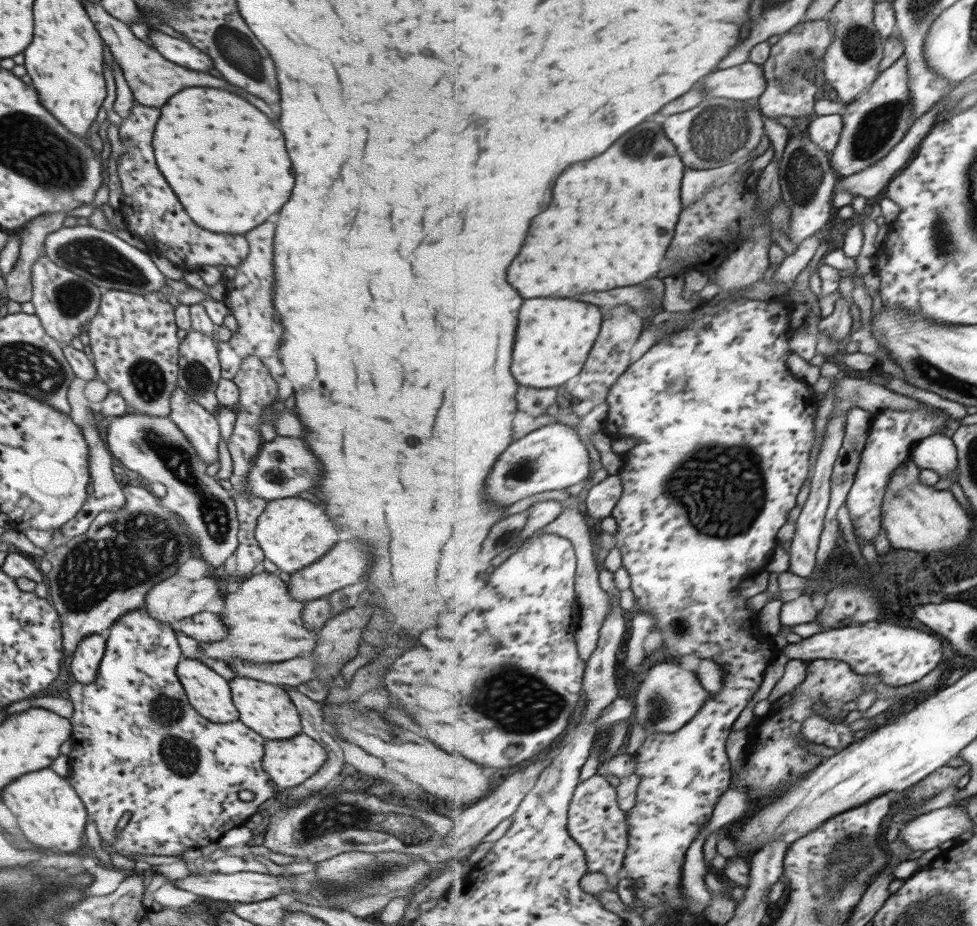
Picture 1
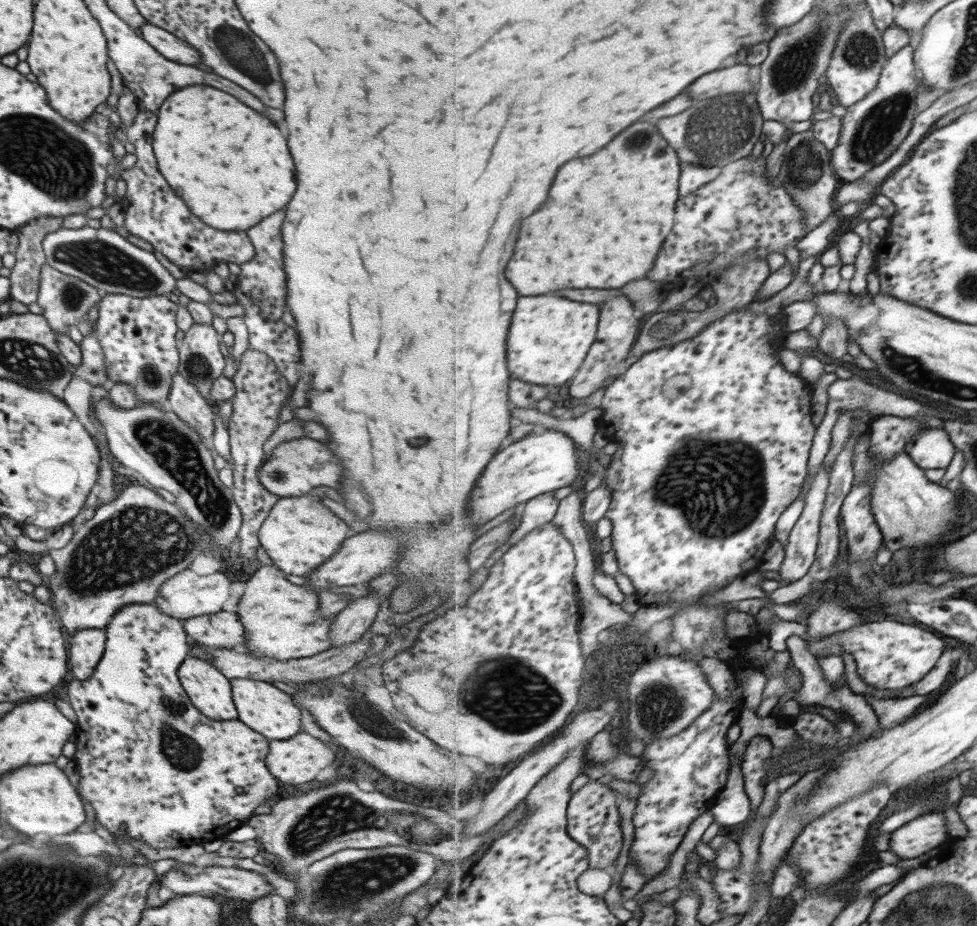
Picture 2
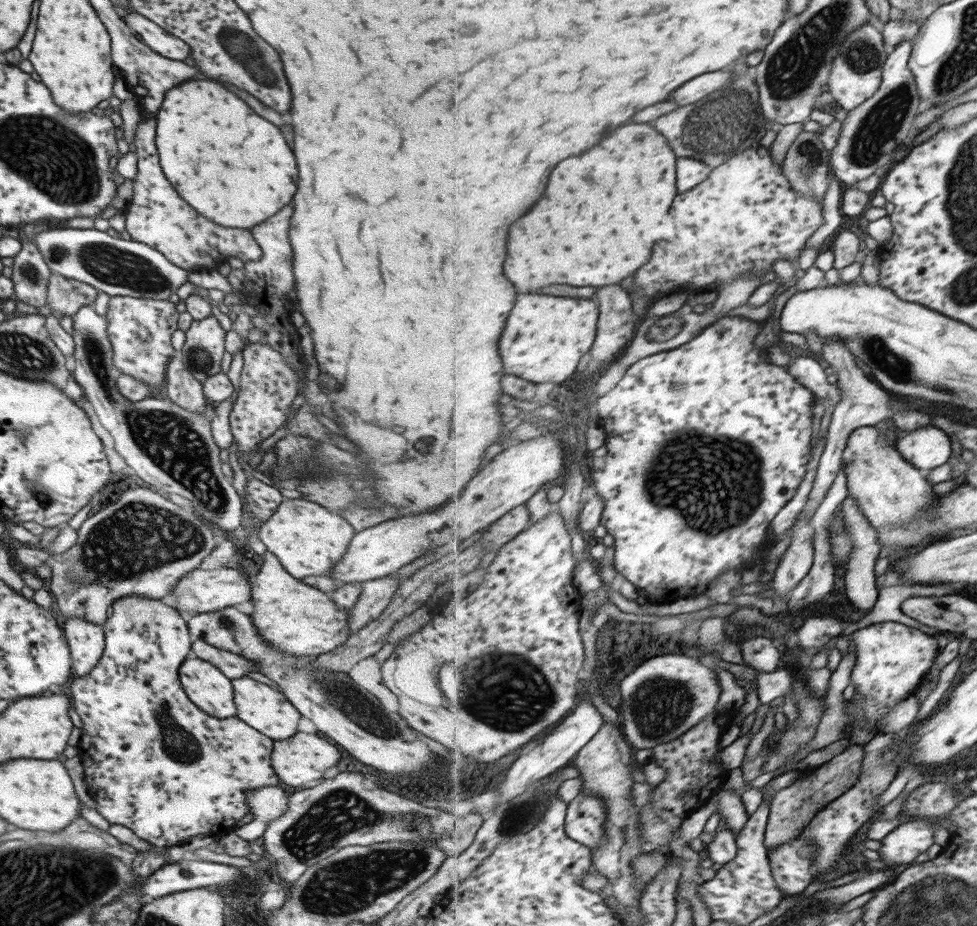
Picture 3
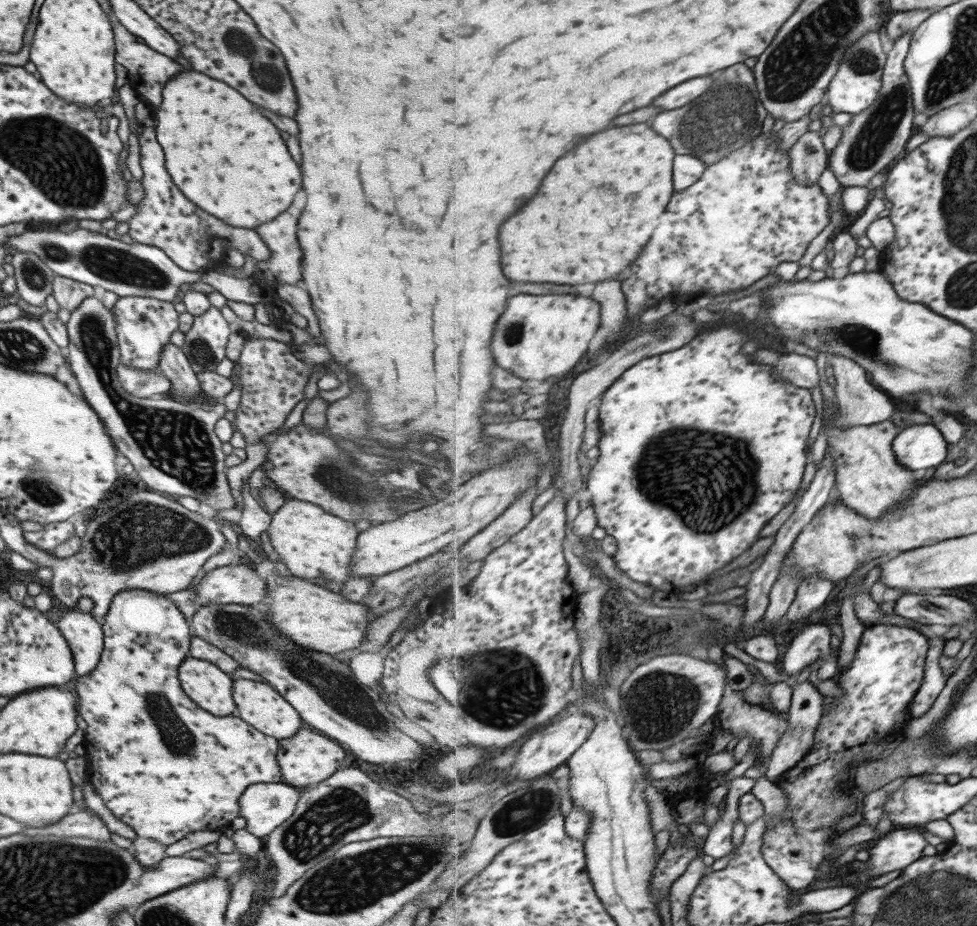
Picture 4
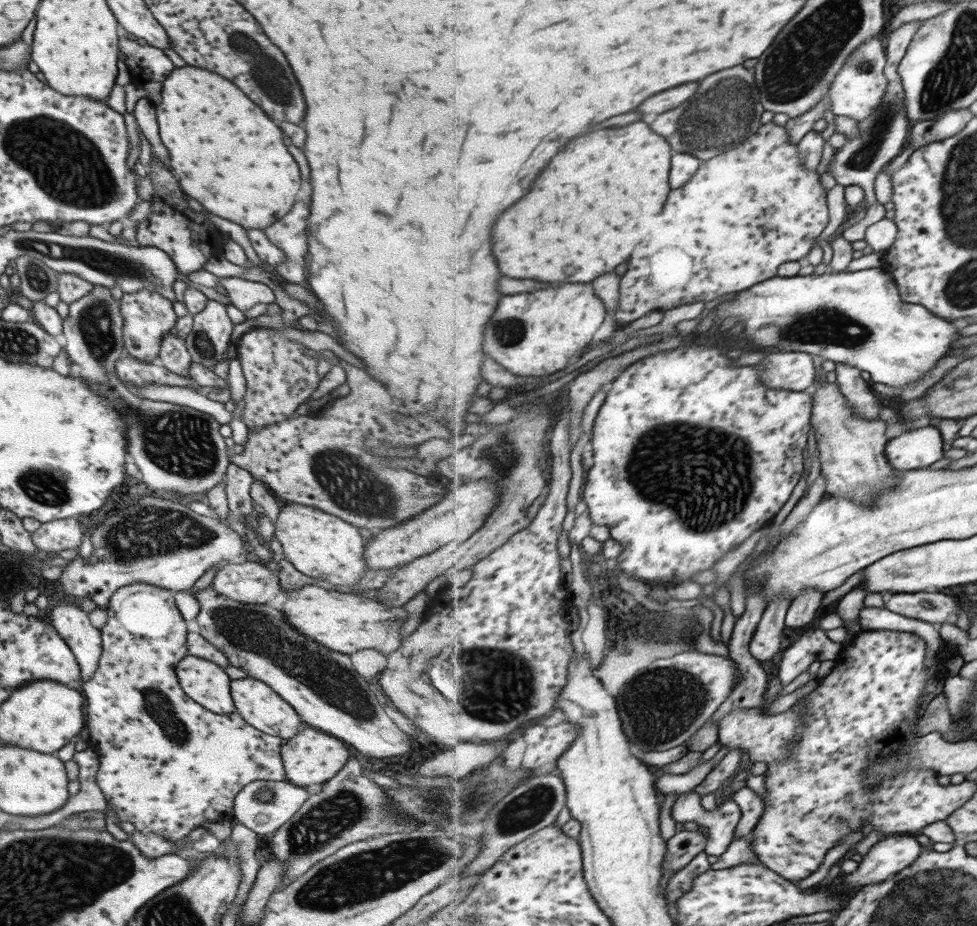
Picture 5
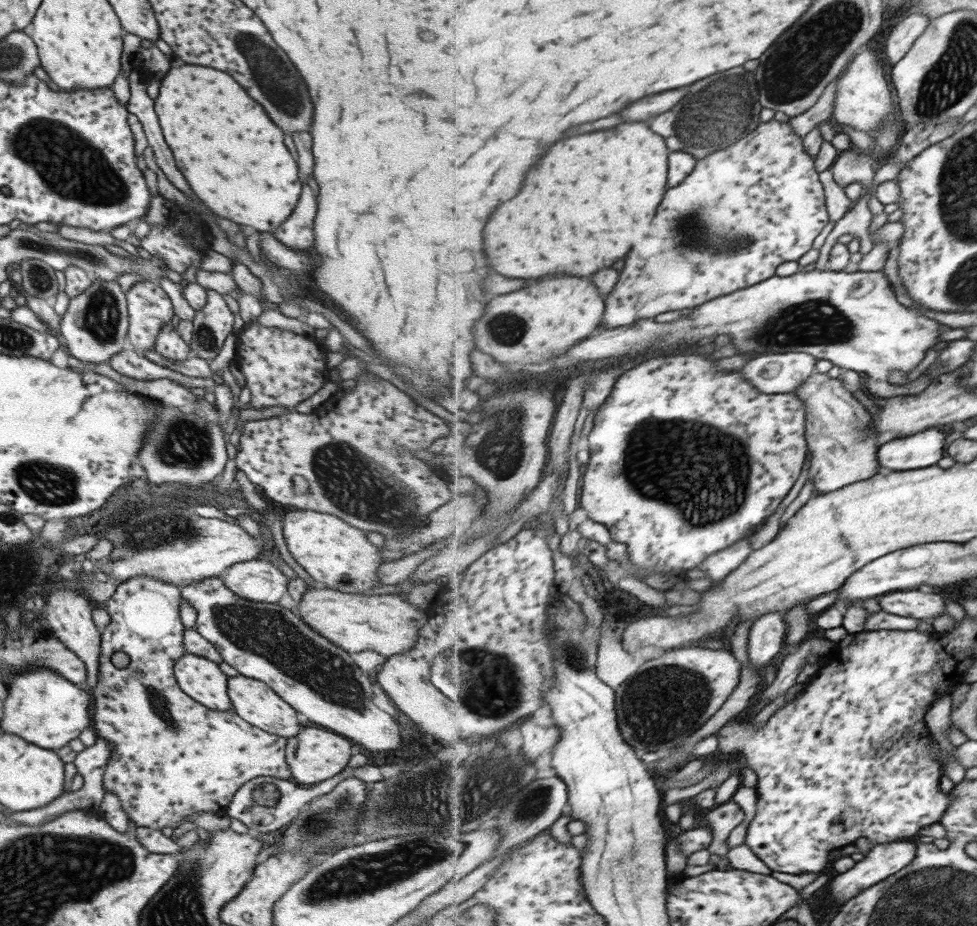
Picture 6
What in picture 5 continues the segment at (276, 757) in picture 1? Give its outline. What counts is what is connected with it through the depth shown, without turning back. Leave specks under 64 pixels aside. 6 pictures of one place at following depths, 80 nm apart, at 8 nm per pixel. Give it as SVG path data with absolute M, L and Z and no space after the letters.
M302 726L295 736L282 739L279 748L279 758L281 758L286 780L306 788L318 787L335 776L346 764L348 754L349 750L345 748L342 740L309 726Z

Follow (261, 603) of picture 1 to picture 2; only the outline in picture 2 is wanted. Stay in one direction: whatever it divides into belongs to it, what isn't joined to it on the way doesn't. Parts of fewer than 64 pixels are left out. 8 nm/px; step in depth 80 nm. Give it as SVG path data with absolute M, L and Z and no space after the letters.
M273 563L261 565L249 579L244 582L243 595L239 597L237 610L233 614L239 617L239 624L243 628L245 638L245 653L255 658L265 657L277 661L311 657L331 647L329 642L330 618L319 617L317 610L318 594L307 590L303 585L291 584L285 579L285 573L281 572Z

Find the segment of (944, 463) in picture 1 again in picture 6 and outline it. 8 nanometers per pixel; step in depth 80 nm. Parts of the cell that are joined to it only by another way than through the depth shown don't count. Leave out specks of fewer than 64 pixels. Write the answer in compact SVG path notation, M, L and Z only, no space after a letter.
M931 428L915 436L906 436L882 444L877 451L880 466L894 471L933 466L945 454L946 434Z

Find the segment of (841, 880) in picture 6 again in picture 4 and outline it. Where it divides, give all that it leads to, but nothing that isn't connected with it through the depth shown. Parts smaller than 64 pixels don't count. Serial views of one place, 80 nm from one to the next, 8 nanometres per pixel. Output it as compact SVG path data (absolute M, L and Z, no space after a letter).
M897 828L880 837L883 838L871 850L869 870L873 876L883 876L895 870L903 871L916 860L922 858L927 848L927 840L923 836L923 828Z

